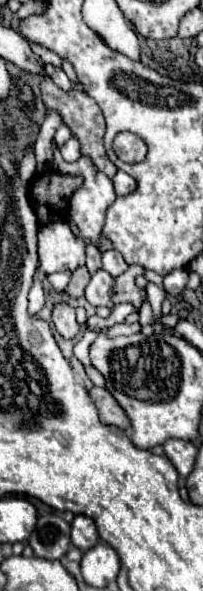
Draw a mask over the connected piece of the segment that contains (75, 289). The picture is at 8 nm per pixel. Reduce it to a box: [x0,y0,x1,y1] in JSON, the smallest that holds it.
[64,265,90,299]

